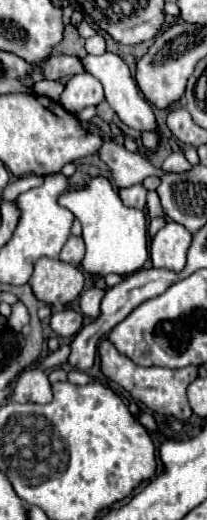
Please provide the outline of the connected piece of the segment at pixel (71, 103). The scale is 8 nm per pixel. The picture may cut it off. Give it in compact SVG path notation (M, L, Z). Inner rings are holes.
M89 73L73 75L65 83L65 89L59 97L59 103L71 113L79 113L83 107L89 107L89 105L97 107L103 101L105 101L103 85Z

